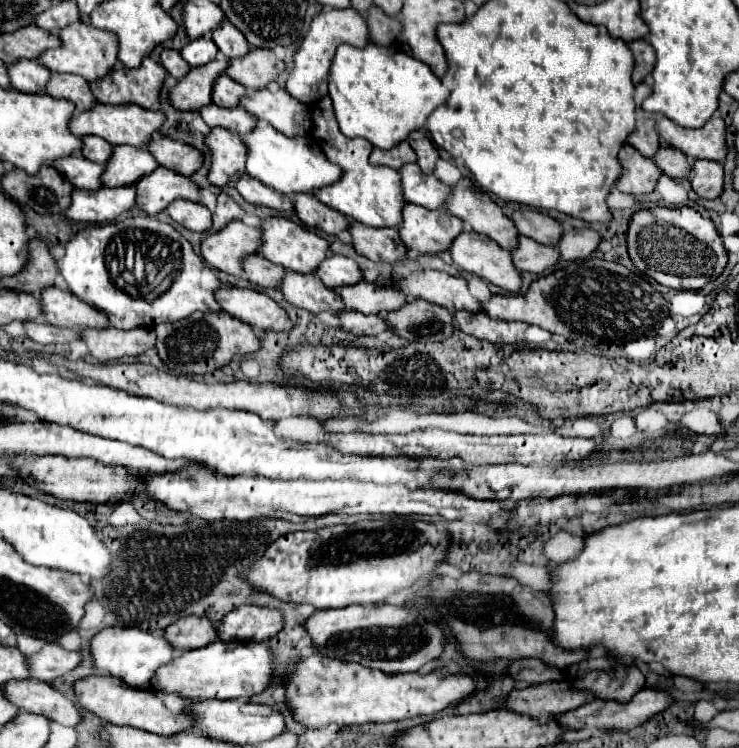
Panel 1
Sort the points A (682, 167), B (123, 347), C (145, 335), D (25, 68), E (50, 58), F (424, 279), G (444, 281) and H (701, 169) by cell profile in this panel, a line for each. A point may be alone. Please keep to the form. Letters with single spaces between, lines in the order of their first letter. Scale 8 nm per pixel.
A
B C
D
E
F G
H

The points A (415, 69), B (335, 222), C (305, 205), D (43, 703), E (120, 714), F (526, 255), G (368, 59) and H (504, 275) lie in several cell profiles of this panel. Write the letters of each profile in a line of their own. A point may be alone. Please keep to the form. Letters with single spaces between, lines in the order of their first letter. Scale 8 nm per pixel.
A G
B C
D
E
F
H

